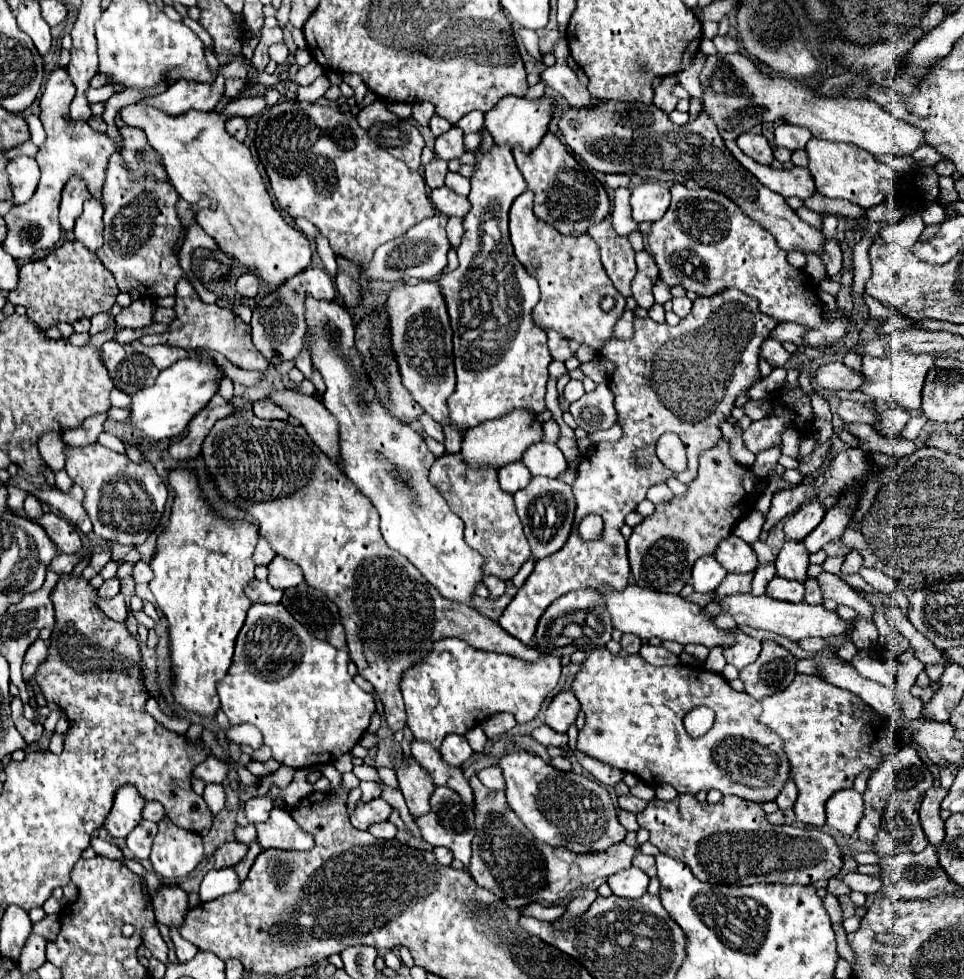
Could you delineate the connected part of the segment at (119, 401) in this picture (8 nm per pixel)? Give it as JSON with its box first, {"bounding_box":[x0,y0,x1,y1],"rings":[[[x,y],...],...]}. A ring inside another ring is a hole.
{"bounding_box":[111,388,131,408],"rings":[[[115,388],[115,390],[111,392],[111,404],[117,406],[117,408],[129,408],[129,406],[131,406],[131,396]]]}

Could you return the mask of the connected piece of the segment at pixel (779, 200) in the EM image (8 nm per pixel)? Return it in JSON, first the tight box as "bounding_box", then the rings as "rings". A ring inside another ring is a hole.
{"bounding_box":[559,100,823,252],"rings":[[[599,100],[597,108],[567,110],[559,120],[559,130],[563,132],[567,146],[593,170],[605,174],[641,176],[661,182],[695,180],[703,188],[713,188],[729,196],[749,218],[765,226],[785,252],[823,252],[823,232],[803,222],[795,210],[785,204],[783,196],[769,192],[751,172],[747,172],[727,150],[715,124],[703,112],[693,122],[677,126],[657,106],[647,106],[641,102]]]}

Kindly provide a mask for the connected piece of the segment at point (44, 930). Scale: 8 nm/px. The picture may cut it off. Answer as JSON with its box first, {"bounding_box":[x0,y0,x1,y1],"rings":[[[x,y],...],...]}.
{"bounding_box":[33,916,61,940],"rings":[[[45,916],[41,922],[33,924],[33,932],[43,936],[45,940],[55,940],[59,930],[61,930],[61,926],[59,926],[59,918],[57,916]]]}

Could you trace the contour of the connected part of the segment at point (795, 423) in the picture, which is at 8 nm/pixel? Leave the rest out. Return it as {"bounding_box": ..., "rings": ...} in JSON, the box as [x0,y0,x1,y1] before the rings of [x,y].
{"bounding_box":[743,382,814,454],"rings":[[[787,382],[785,386],[771,395],[773,414],[753,422],[745,432],[743,440],[745,446],[759,454],[767,448],[781,444],[781,434],[793,426],[799,433],[807,434],[814,420],[811,400],[801,388],[791,388]]]}

